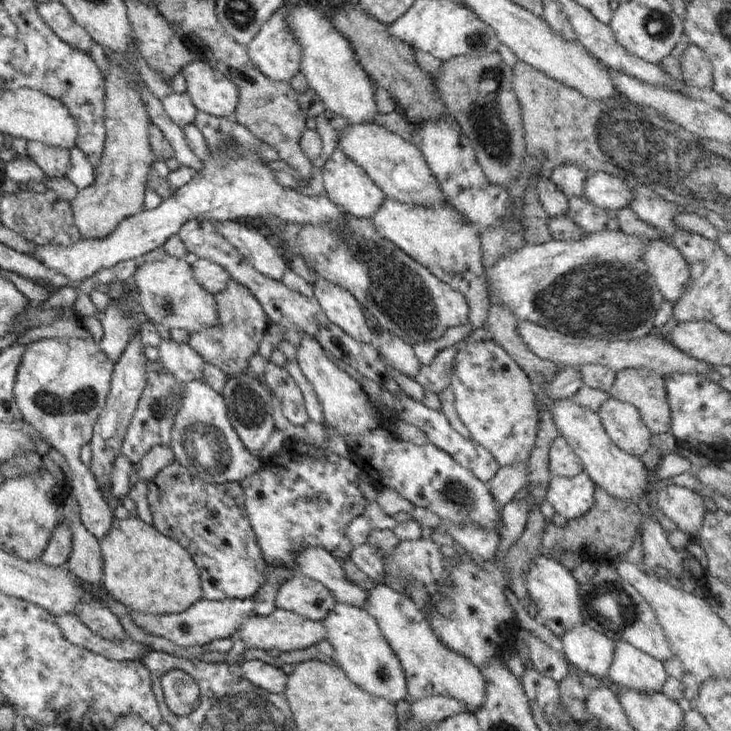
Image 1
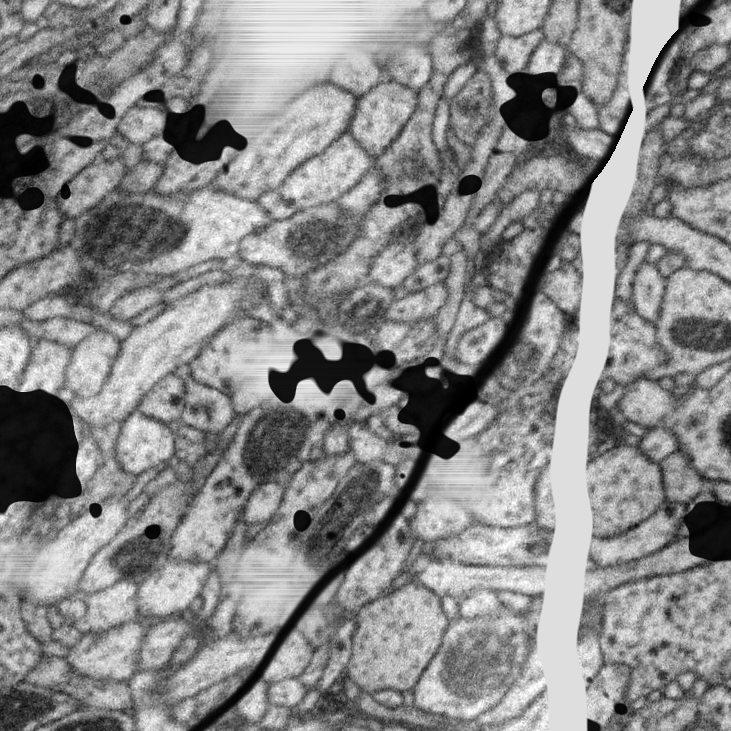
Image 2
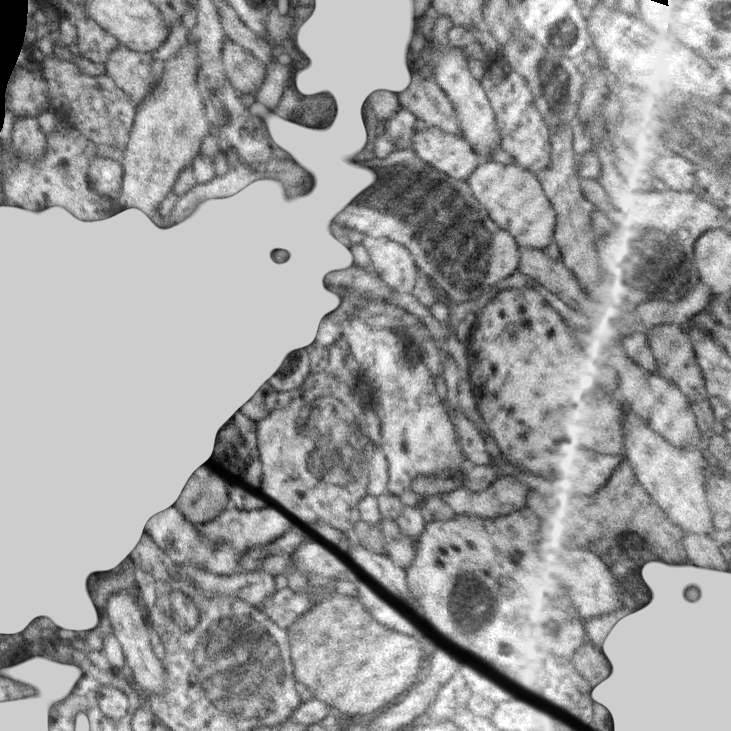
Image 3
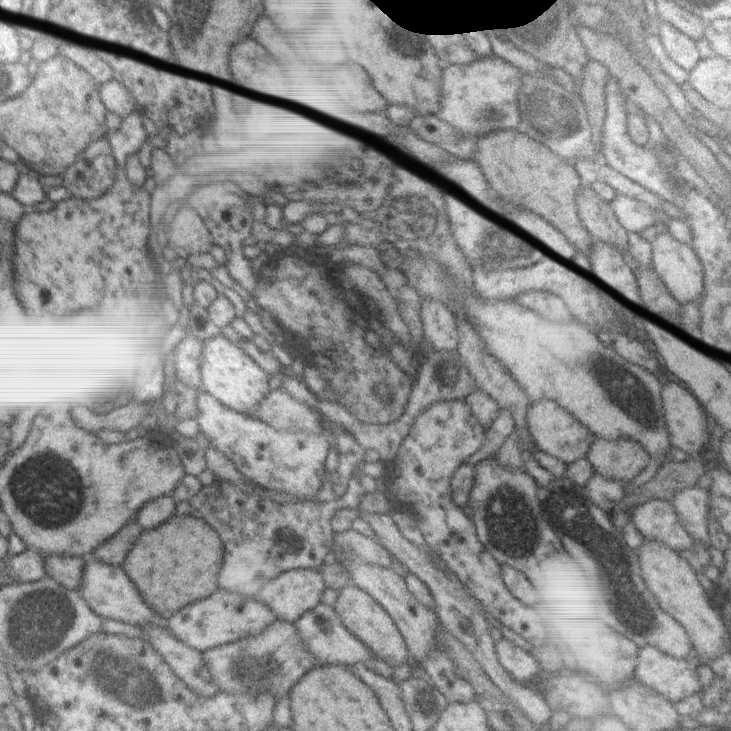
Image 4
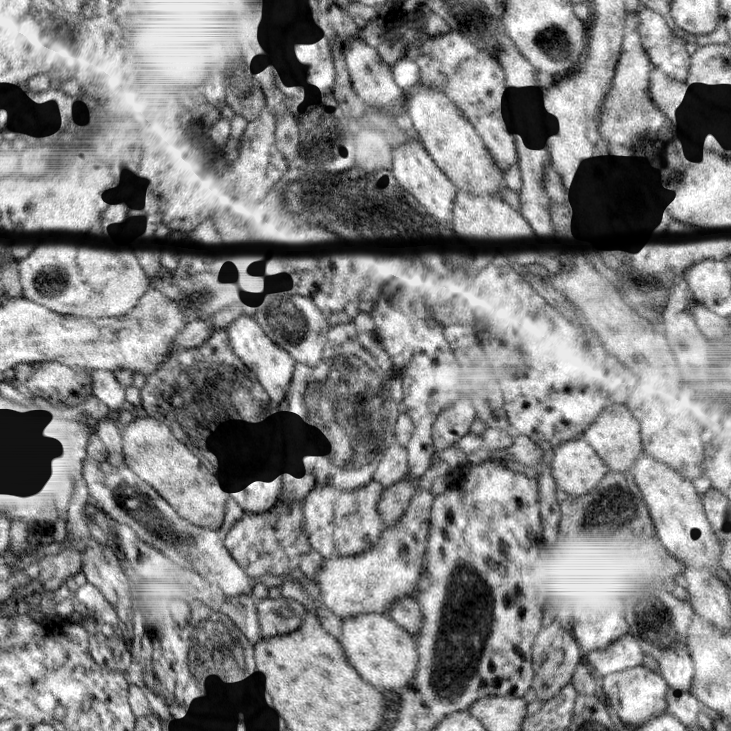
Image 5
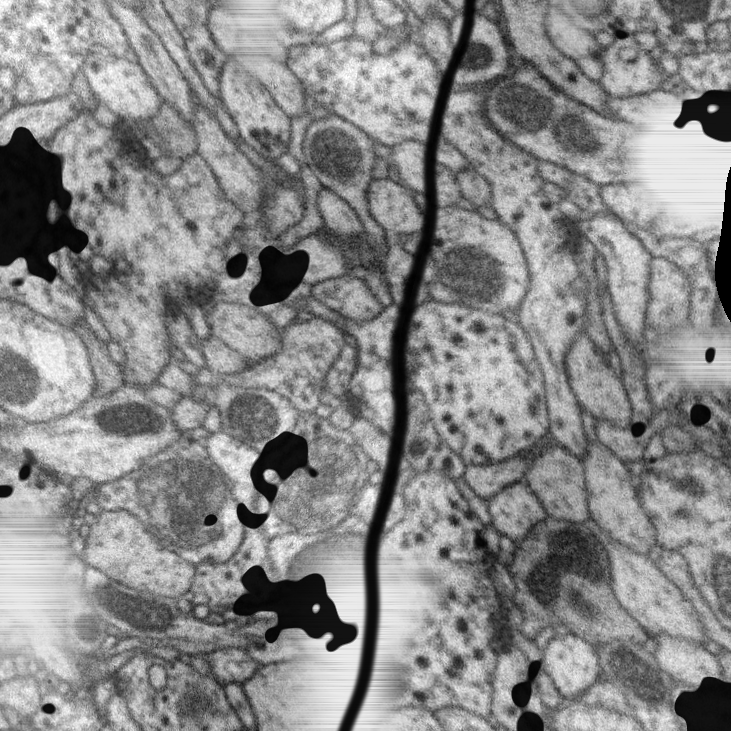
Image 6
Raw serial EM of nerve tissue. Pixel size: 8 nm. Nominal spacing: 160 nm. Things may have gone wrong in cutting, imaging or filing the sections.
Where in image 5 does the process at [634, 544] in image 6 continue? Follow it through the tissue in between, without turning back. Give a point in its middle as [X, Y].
[670, 433]

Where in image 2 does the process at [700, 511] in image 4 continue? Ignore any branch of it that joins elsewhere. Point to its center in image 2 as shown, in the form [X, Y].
[81, 463]

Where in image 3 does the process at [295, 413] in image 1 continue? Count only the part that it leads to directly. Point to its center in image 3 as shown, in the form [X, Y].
[415, 437]

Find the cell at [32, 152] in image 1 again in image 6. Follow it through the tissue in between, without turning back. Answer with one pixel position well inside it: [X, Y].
[172, 232]

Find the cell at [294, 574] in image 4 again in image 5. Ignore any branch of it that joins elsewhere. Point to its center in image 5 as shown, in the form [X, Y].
[340, 525]

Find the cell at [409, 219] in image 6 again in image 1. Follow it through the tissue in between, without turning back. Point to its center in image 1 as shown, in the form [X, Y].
[347, 186]

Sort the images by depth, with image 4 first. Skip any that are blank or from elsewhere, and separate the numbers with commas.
4, 2, 1, 3, 5, 6

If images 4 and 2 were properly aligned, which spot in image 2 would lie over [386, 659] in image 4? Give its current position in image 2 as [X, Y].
[372, 582]

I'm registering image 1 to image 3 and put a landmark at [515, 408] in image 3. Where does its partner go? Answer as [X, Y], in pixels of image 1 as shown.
[501, 432]

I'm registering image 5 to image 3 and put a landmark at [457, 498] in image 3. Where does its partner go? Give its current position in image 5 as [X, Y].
[462, 455]

